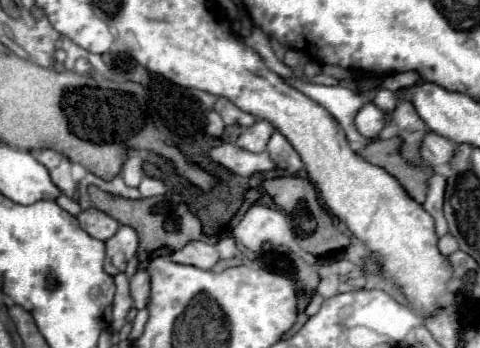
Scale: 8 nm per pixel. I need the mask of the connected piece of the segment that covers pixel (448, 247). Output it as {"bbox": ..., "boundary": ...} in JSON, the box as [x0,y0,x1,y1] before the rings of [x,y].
{"bbox":[438,233,458,255],"boundary":[[[446,233],[440,243],[438,243],[442,255],[452,255],[456,249],[458,249],[458,241],[454,241],[454,237],[450,237],[450,233]]]}

